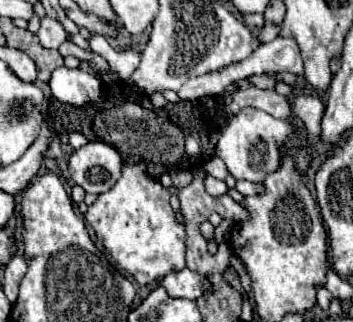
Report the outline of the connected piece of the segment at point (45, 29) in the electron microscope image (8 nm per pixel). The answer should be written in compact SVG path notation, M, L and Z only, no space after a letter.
M51 16L41 18L41 28L37 36L45 48L59 48L67 40L65 28L61 28L61 24L57 24L57 20L53 20Z

